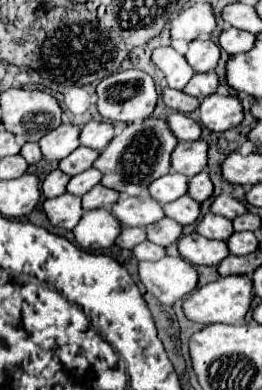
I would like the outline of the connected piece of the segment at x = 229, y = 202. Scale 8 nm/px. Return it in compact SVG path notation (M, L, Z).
M220 194L220 196L214 198L214 202L212 202L212 206L210 206L210 212L220 214L220 216L224 216L224 218L228 218L228 220L234 220L236 216L244 214L246 208L244 208L236 198L232 198L232 196L228 196L228 194Z

